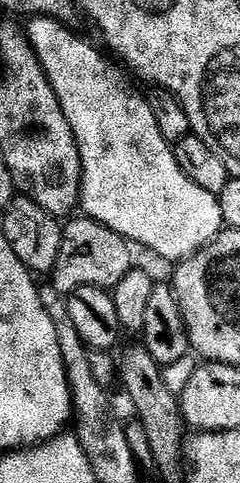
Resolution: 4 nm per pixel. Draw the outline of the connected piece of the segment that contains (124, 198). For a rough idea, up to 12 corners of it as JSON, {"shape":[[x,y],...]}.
{"shape":[[71,27],[25,32],[73,127],[82,212],[170,263],[219,236],[148,98]]}

